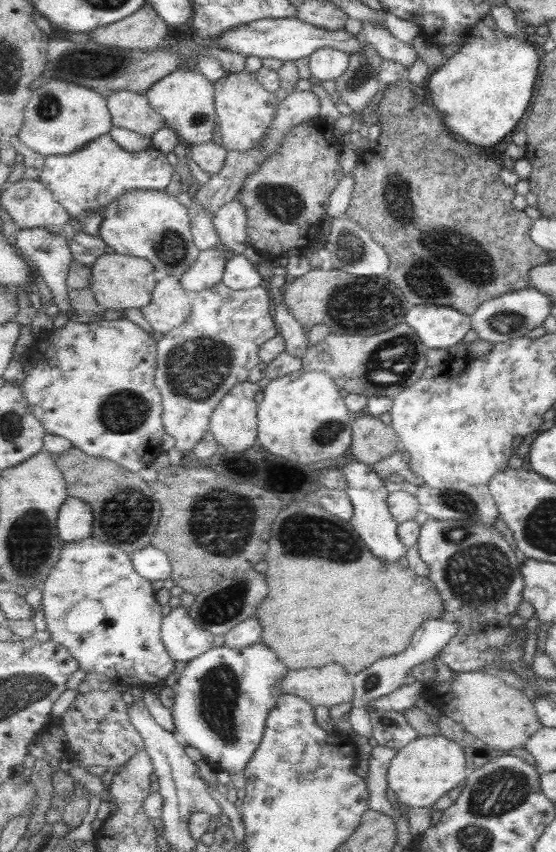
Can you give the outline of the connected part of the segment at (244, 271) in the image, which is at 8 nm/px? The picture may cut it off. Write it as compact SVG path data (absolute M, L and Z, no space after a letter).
M243 254L229 255L223 283L235 290L251 290L261 284L267 283L265 276L259 273L257 265Z

